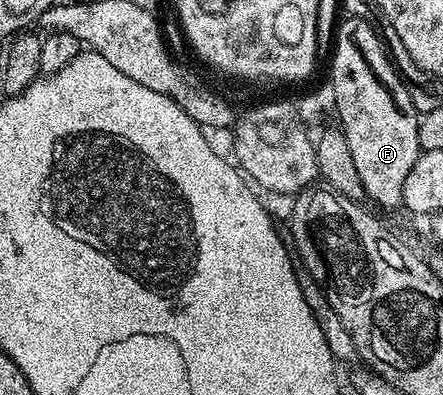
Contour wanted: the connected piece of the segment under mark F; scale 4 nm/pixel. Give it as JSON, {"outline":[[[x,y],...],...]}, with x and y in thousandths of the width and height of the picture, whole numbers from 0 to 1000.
{"outline":[[[781,41],[777,51],[761,73],[761,116],[752,124],[747,213],[756,230],[756,294],[770,304],[765,324],[779,339],[783,372],[792,372],[792,403],[801,410],[801,433],[831,506],[842,506],[869,529],[898,527],[910,504],[910,463],[919,463],[928,423],[937,423],[941,397],[955,385],[941,349],[946,289],[932,278],[919,220],[910,220],[894,162],[883,152],[853,76],[840,73],[831,51],[810,43]]]}

